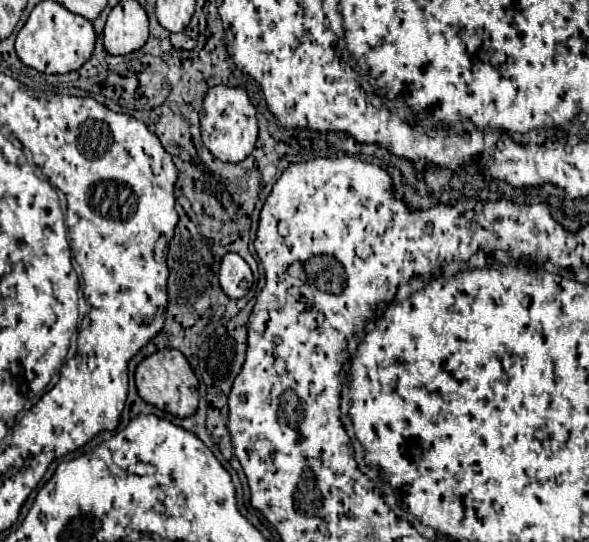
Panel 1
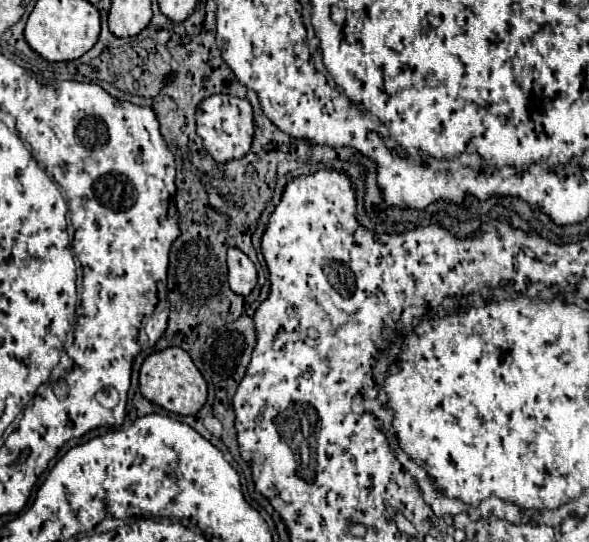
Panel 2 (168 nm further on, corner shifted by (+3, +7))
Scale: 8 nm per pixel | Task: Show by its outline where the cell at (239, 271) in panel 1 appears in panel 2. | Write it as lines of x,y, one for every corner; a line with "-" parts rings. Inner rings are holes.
229,248
227,266
229,266
229,286
231,286
231,290
235,294
249,296
251,290
257,286
255,264
239,248

